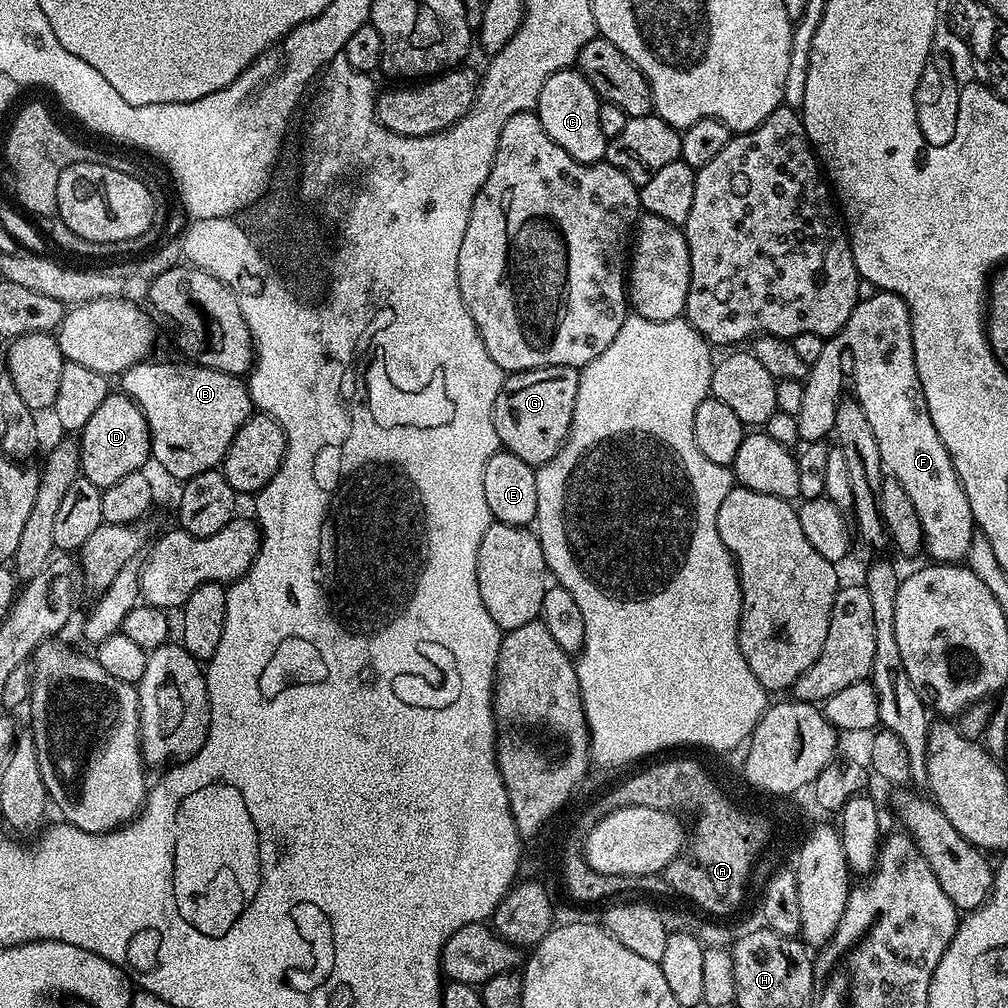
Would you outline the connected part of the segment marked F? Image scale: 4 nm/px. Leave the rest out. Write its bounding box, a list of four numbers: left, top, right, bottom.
[797,292,978,562]

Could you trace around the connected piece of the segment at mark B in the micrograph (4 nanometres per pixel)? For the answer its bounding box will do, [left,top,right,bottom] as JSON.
[118,362,254,482]

